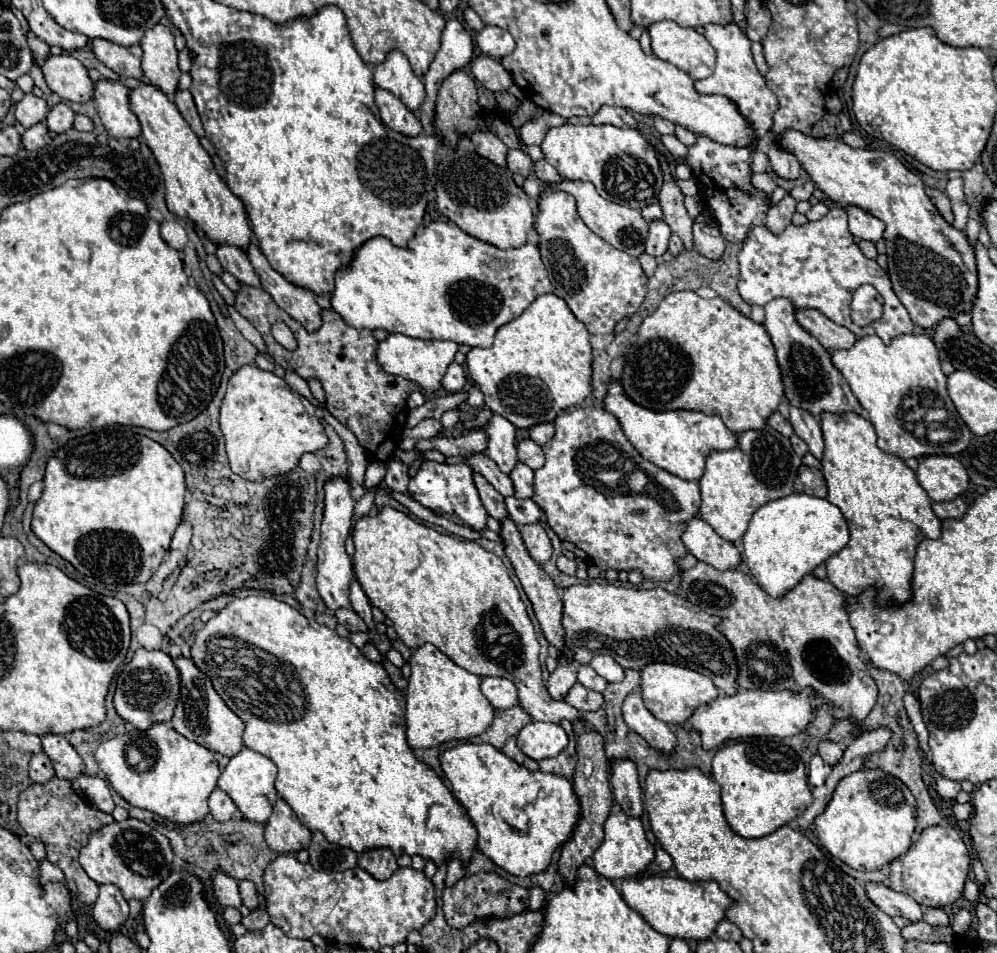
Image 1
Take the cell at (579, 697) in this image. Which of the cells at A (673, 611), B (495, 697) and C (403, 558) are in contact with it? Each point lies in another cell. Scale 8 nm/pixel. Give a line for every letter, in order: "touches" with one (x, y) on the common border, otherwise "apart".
A: touches (568, 690)
B: apart
C: touches (572, 705)

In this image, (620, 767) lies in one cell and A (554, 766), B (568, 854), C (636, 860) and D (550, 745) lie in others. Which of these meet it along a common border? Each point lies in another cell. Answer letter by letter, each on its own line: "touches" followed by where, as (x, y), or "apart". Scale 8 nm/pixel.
A: apart
B: touches (611, 785)
C: touches (628, 815)
D: apart

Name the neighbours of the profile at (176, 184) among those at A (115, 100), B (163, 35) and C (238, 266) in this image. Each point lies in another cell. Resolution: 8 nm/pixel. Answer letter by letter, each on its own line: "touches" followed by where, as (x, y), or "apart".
A: touches (134, 114)
B: touches (158, 87)
C: touches (232, 245)

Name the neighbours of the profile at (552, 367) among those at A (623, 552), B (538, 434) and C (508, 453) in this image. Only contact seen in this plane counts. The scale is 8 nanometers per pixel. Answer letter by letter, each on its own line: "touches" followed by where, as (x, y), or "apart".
A: touches (572, 407)
B: touches (541, 422)
C: touches (506, 419)

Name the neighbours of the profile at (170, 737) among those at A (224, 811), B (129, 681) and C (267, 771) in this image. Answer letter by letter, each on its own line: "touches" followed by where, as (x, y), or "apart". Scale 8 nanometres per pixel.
A: touches (207, 800)
B: touches (151, 725)
C: touches (218, 778)

